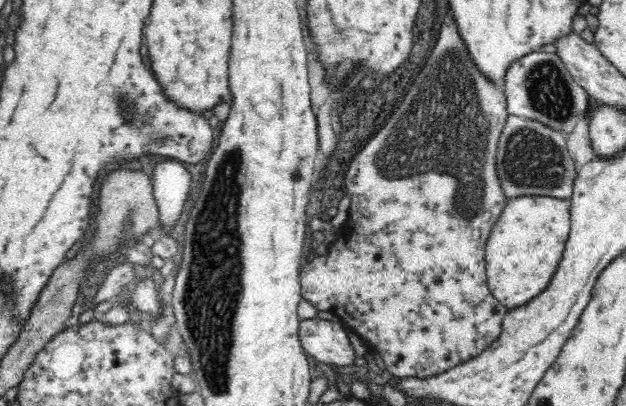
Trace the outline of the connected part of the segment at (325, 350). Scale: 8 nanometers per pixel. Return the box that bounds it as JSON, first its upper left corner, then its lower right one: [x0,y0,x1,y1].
[299,318,356,366]

